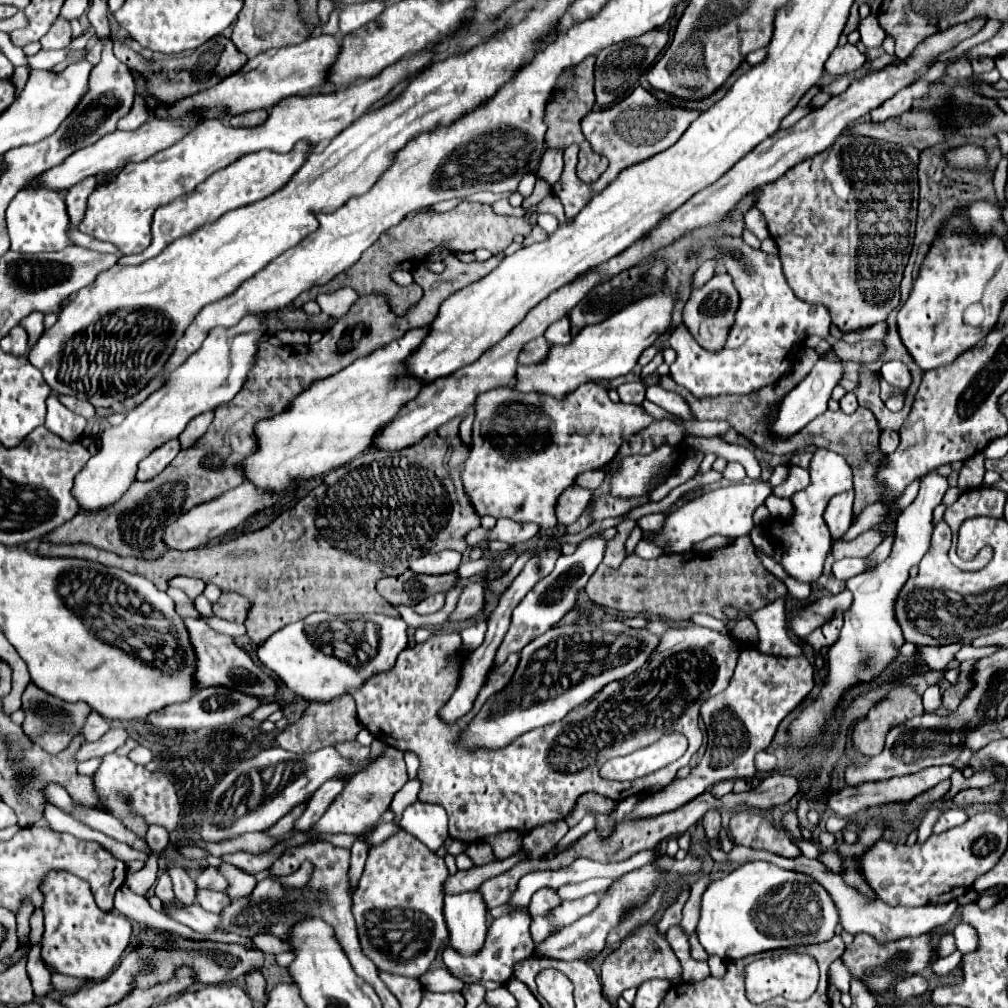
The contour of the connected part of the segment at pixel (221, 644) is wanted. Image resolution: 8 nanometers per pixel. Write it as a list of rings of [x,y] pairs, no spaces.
[[[185,620],[185,626],[191,634],[191,642],[195,646],[197,652],[197,672],[195,672],[195,680],[199,682],[199,688],[207,688],[207,686],[215,686],[215,684],[223,684],[227,688],[239,688],[247,694],[255,694],[255,696],[273,696],[277,690],[275,680],[271,680],[257,664],[243,664],[243,650],[234,643],[233,638],[215,632],[213,628],[207,626],[205,620]]]

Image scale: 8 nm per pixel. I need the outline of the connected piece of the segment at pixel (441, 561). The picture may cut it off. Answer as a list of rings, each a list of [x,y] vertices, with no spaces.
[[[441,550],[439,554],[421,556],[409,568],[417,574],[447,574],[455,572],[459,564],[461,564],[461,554],[457,550]]]

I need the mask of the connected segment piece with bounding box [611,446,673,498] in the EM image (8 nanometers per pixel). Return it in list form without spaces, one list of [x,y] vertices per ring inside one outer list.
[[[661,446],[649,456],[627,456],[611,480],[611,494],[623,498],[647,494],[649,480],[671,462],[671,450],[671,446]]]

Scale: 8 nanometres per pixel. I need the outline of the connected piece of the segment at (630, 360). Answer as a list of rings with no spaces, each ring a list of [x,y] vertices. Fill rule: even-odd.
[[[669,288],[665,292],[657,292],[639,302],[633,302],[631,306],[627,306],[627,310],[619,310],[601,324],[585,326],[579,334],[571,338],[569,344],[553,344],[543,362],[531,366],[519,364],[513,386],[521,394],[537,392],[563,400],[585,382],[613,380],[625,376],[635,368],[641,352],[671,326],[671,312],[673,294]]]

